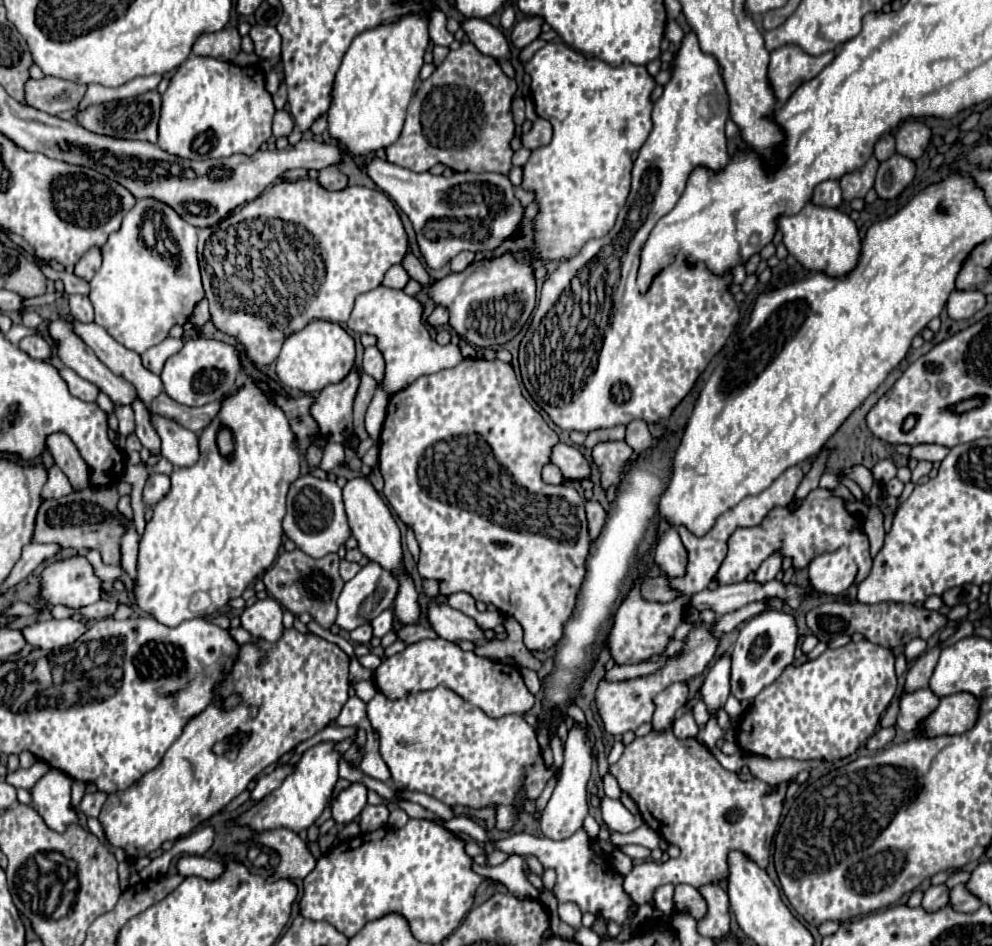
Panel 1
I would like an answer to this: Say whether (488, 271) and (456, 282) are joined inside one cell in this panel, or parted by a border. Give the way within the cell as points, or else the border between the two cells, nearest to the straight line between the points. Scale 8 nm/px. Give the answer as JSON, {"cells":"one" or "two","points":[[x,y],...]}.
{"cells":"one","points":[[460,279]]}

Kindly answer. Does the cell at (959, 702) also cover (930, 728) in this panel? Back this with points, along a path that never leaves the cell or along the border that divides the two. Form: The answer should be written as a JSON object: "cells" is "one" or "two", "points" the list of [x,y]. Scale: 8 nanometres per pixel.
{"cells":"one","points":[[956,710]]}

